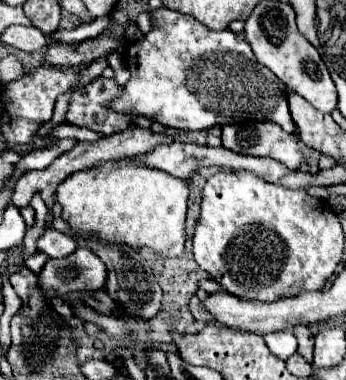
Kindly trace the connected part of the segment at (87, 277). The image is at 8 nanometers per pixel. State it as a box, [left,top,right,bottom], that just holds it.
[38,245,106,295]

